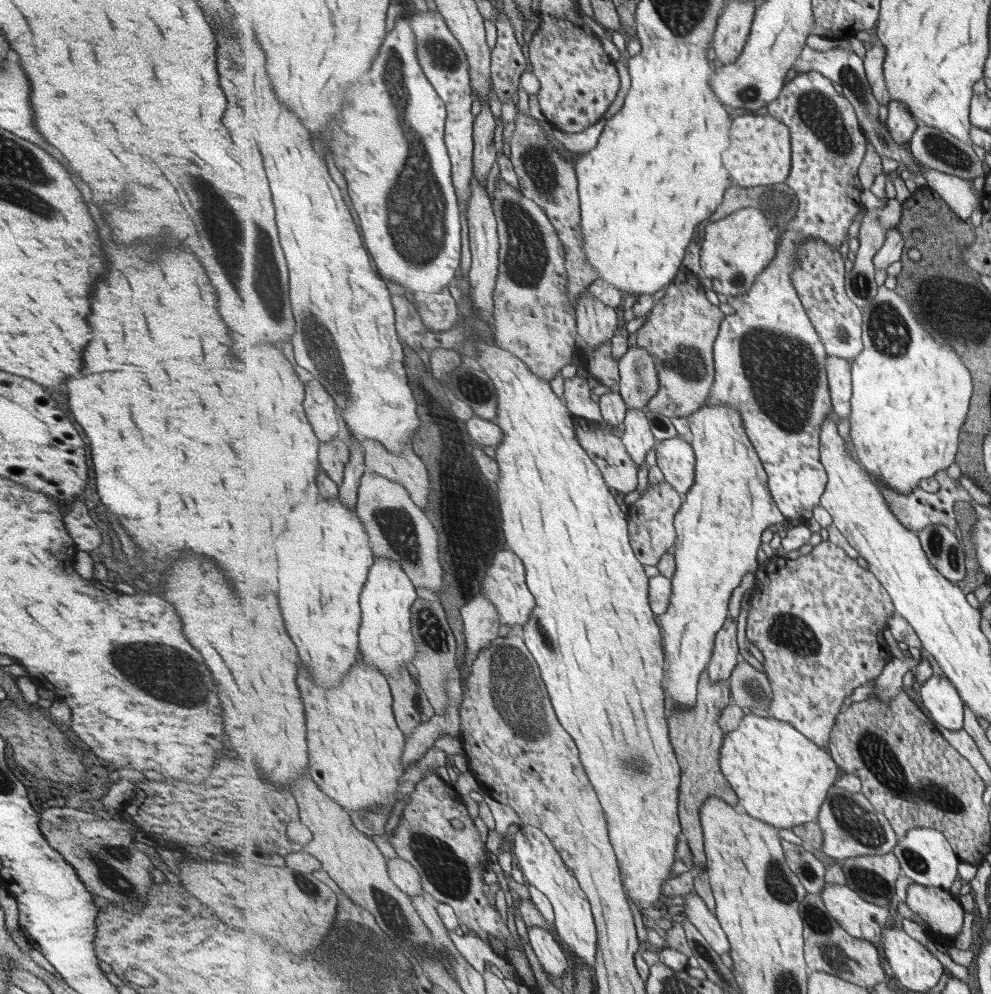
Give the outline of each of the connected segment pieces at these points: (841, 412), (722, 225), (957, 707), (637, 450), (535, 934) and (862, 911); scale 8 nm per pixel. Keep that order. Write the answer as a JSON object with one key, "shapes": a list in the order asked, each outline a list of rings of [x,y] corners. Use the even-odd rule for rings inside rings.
{"shapes":[[[[828,355],[827,380],[830,383],[831,402],[834,403],[834,415],[850,420],[851,399],[854,398],[852,361]]],[[[753,207],[743,208],[715,222],[708,222],[701,245],[700,266],[701,272],[711,280],[713,290],[727,297],[749,292],[758,276],[774,260],[782,226],[761,209]]],[[[934,674],[921,688],[923,704],[937,725],[949,730],[964,728],[966,703],[947,675]]],[[[646,408],[628,409],[621,440],[625,443],[629,454],[638,467],[641,466],[645,462],[647,454],[657,445],[651,430],[650,419],[647,418]]],[[[531,928],[527,930],[528,940],[531,944],[540,964],[549,977],[563,978],[569,970],[571,960],[565,954],[554,933],[545,928]]],[[[826,883],[821,896],[827,912],[851,936],[870,940],[876,945],[882,942],[882,932],[891,916],[886,907],[872,904],[849,885]]]]}

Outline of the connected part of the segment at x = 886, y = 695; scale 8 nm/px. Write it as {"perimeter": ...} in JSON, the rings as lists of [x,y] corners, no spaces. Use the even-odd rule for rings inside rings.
{"perimeter":[[[905,654],[906,659],[893,658],[887,663],[882,672],[882,676],[876,678],[875,690],[879,698],[884,702],[890,702],[894,696],[900,694],[903,688],[903,676],[907,672],[915,671],[920,661],[915,661],[909,654]]]}

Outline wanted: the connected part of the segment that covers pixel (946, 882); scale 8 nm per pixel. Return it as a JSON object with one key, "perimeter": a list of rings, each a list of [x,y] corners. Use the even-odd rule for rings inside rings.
{"perimeter":[[[927,826],[911,828],[908,830],[907,836],[900,837],[899,844],[893,848],[893,854],[897,856],[899,864],[902,866],[902,874],[914,883],[950,891],[955,880],[960,878],[959,865],[963,861],[959,859],[941,828],[933,829]]]}

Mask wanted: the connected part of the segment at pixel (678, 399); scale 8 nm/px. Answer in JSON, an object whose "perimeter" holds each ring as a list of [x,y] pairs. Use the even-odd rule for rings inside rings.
{"perimeter":[[[682,266],[677,278],[668,285],[665,296],[636,326],[637,344],[651,351],[659,370],[659,393],[647,409],[669,418],[688,418],[702,409],[715,383],[714,344],[725,314],[711,304],[697,275]]]}

